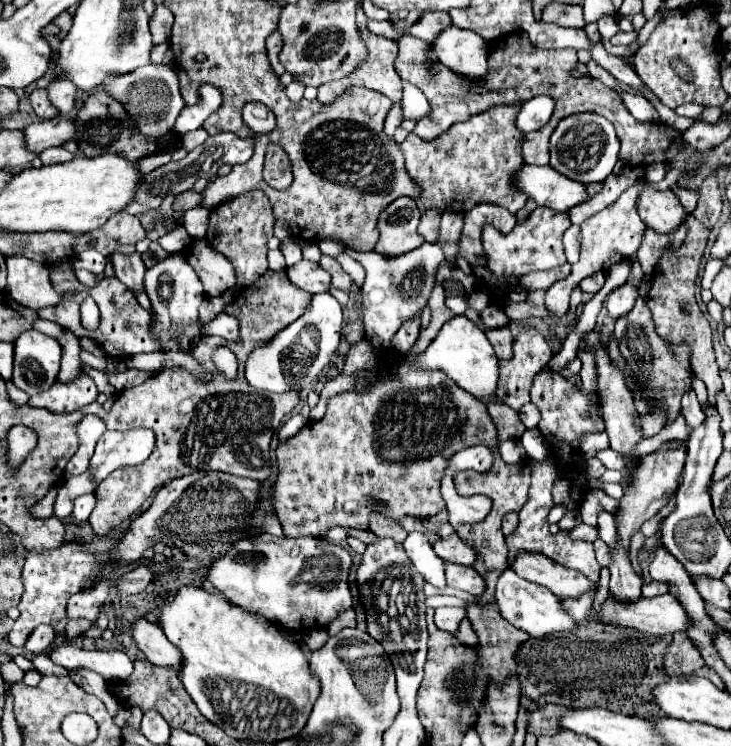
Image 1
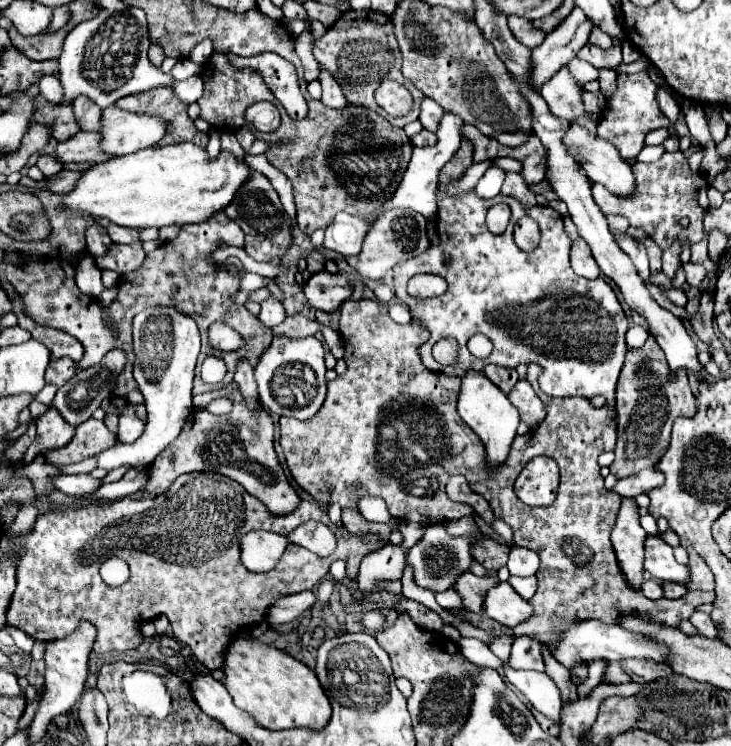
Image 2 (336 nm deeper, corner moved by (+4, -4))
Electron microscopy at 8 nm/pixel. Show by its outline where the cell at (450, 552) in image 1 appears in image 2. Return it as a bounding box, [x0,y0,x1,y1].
[455,571,497,613]

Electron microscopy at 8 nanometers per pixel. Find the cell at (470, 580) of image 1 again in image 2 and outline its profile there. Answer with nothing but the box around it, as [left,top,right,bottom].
[483,583,533,627]

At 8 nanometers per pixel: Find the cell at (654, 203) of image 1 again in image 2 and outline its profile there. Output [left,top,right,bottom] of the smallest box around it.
[565,121,635,195]

